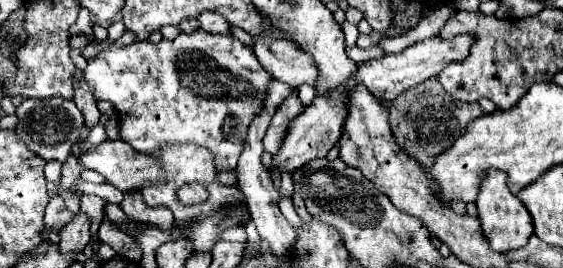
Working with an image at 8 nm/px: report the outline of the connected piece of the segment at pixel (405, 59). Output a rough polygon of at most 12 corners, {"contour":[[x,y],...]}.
{"contour":[[432,37],[362,63],[358,83],[394,101],[470,53],[474,37]]}

